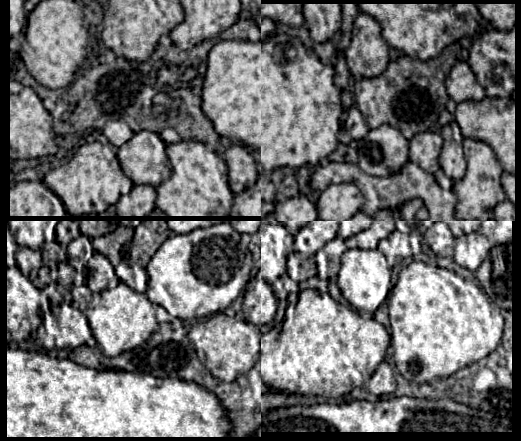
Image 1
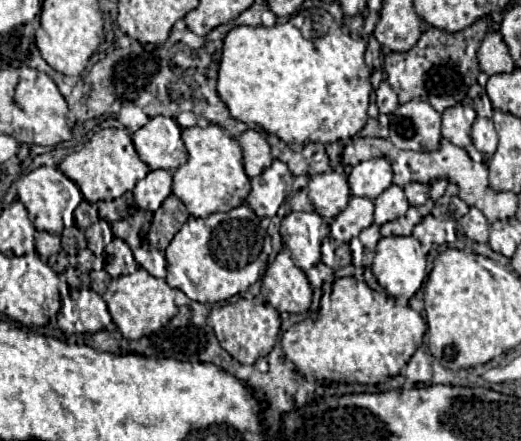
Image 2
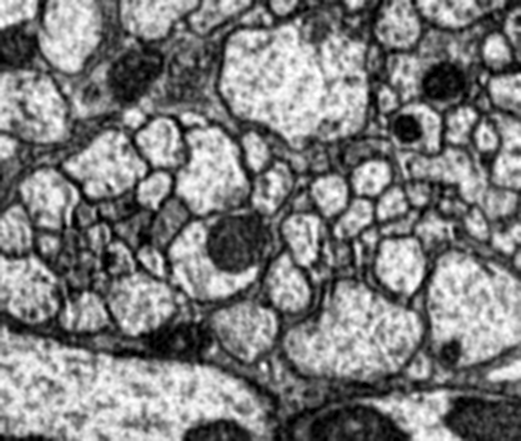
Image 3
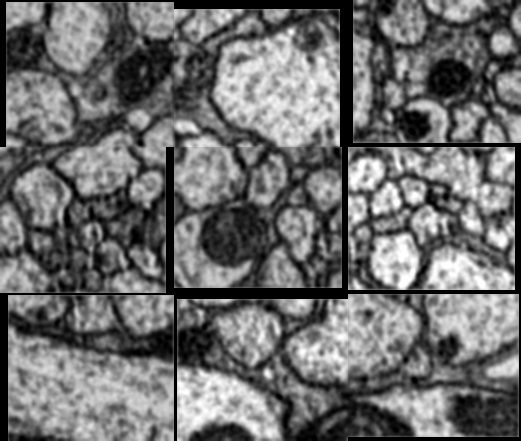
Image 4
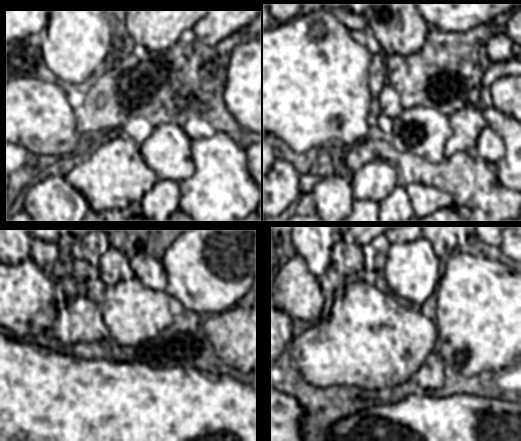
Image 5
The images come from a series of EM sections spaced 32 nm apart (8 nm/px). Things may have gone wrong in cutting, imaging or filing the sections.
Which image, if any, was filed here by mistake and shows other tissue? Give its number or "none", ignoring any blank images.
none

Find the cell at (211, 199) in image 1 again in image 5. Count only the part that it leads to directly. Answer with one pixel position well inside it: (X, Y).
(222, 191)

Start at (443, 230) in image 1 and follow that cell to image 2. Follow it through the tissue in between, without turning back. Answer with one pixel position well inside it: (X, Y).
(477, 228)

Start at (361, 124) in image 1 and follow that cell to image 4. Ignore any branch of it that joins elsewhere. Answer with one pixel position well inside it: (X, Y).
(394, 95)

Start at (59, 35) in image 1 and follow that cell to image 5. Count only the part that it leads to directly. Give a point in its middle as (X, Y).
(78, 39)

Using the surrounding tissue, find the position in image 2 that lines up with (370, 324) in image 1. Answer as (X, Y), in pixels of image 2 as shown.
(405, 311)

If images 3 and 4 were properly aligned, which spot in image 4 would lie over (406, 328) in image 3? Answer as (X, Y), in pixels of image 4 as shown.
(403, 324)

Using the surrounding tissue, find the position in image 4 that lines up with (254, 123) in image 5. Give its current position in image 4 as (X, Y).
(242, 122)

